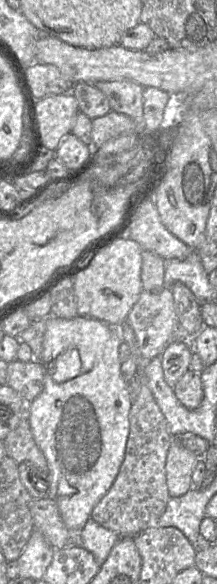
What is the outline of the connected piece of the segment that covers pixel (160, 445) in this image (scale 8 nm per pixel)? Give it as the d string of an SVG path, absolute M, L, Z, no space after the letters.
M126 319L117 328L122 340L129 345L131 356L137 364L139 393L129 413L130 428L124 461L112 486L93 508L91 517L121 538L135 537L146 529L154 527L155 522L165 511L170 499L166 482L166 458L175 437L169 433L165 416L146 384L144 368L150 361L143 360L132 326Z

